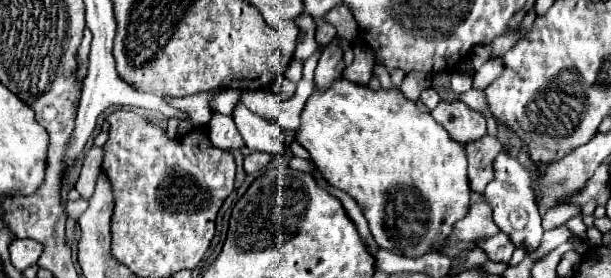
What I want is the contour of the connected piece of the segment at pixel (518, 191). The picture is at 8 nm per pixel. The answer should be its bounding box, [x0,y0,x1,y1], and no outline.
[486,152,542,252]

